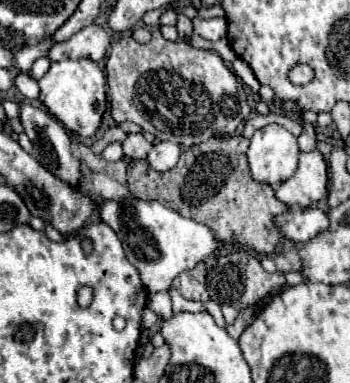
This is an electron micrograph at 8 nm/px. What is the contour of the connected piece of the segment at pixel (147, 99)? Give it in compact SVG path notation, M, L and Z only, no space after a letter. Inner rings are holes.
M158 28L152 32L152 40L148 44L138 44L132 36L124 36L114 42L106 60L106 80L110 88L112 118L118 124L124 120L134 122L142 130L154 134L156 140L170 140L182 148L206 142L212 136L234 136L236 128L250 114L242 84L214 50L194 48L186 40L166 40Z

